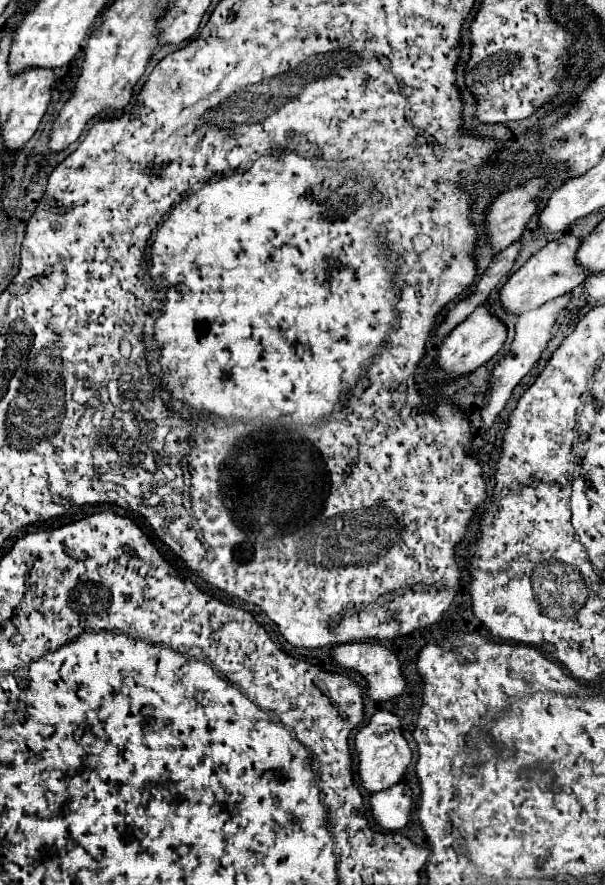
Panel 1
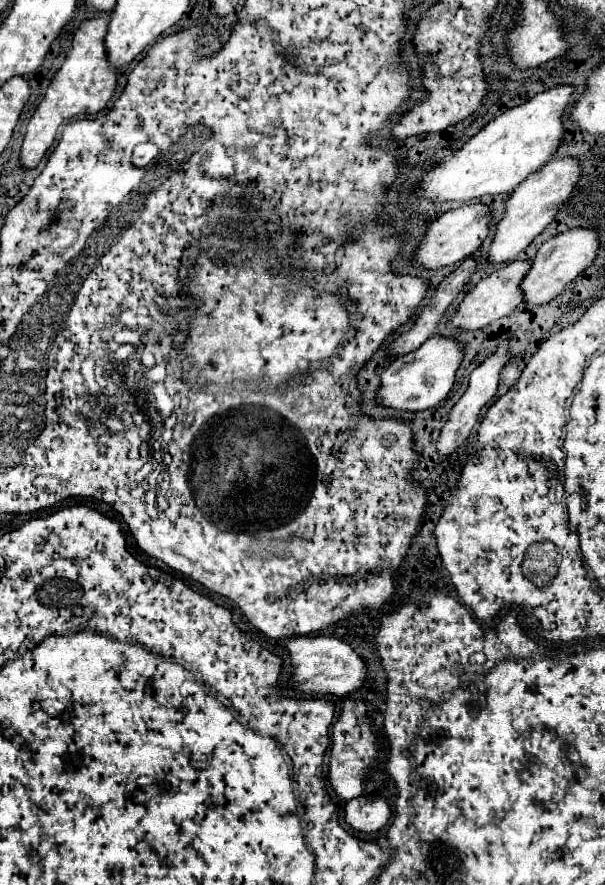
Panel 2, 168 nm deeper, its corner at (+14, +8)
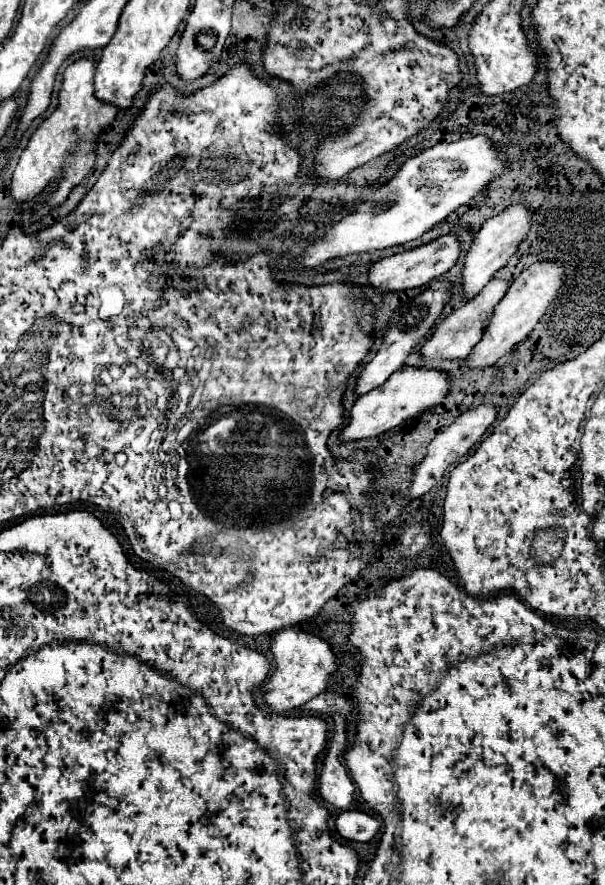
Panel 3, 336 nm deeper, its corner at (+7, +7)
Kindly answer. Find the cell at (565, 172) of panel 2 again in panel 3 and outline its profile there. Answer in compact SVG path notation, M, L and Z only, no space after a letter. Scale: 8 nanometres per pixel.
M515 202L511 206L507 206L501 214L497 214L495 218L489 218L481 230L477 232L469 254L465 256L465 268L463 268L463 294L469 300L471 296L477 296L487 282L493 278L493 274L497 270L501 270L509 258L517 252L519 244L527 238L529 230L531 230L533 218L531 218L531 208L523 202Z

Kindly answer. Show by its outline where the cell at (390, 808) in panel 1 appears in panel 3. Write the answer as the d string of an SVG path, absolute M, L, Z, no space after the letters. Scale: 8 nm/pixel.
M345 810L337 818L337 832L343 838L355 842L369 842L379 832L379 828L381 820L361 810Z

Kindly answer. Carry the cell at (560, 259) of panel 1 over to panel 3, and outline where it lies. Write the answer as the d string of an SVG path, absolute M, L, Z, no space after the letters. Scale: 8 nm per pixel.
M493 278L475 298L471 298L469 302L465 302L461 308L453 310L433 332L433 336L425 342L425 346L421 348L421 352L425 354L427 362L431 362L433 358L465 358L471 354L471 348L475 348L481 342L481 336L485 332L485 328L491 322L493 316L493 308L503 300L503 296L509 290L509 282L503 278Z

